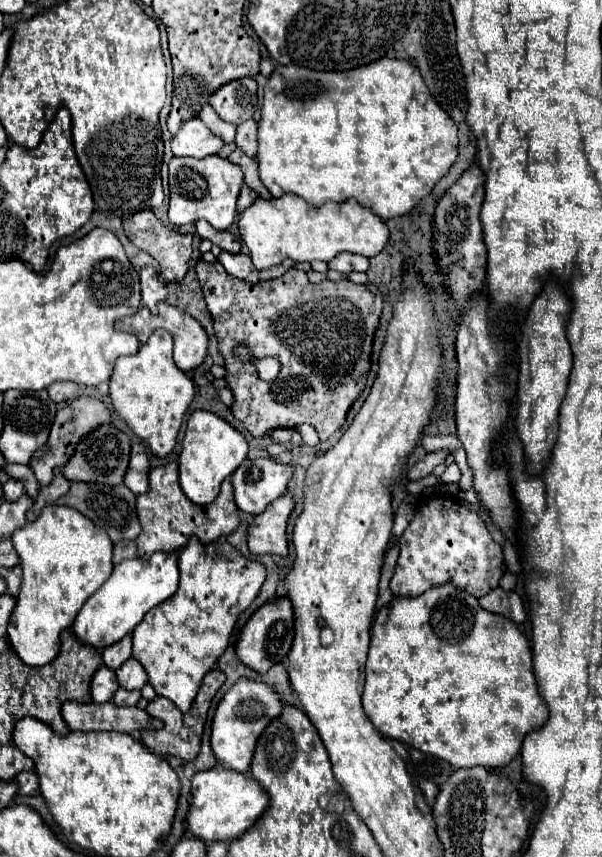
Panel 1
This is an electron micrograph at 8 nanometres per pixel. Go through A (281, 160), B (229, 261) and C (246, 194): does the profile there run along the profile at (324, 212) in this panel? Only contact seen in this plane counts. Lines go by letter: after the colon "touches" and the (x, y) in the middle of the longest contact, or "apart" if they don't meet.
A: touches (332, 201)
B: touches (253, 263)
C: touches (250, 204)

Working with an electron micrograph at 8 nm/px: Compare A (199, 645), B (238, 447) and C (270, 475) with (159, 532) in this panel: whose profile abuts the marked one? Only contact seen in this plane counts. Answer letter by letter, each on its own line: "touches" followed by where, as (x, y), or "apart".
A: touches (200, 541)
B: touches (189, 498)
C: touches (233, 494)

